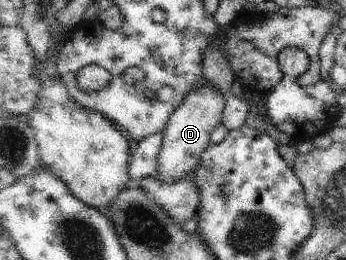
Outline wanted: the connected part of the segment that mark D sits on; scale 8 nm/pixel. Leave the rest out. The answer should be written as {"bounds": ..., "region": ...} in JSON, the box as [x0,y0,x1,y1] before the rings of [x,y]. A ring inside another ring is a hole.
{"bounds":[158,84,226,184],"region":[[[209,84],[197,91],[192,90],[186,101],[174,112],[166,128],[162,151],[158,156],[158,180],[173,184],[198,169],[202,164],[203,155],[212,145],[212,134],[222,122],[225,108],[226,94],[221,94]]]}

